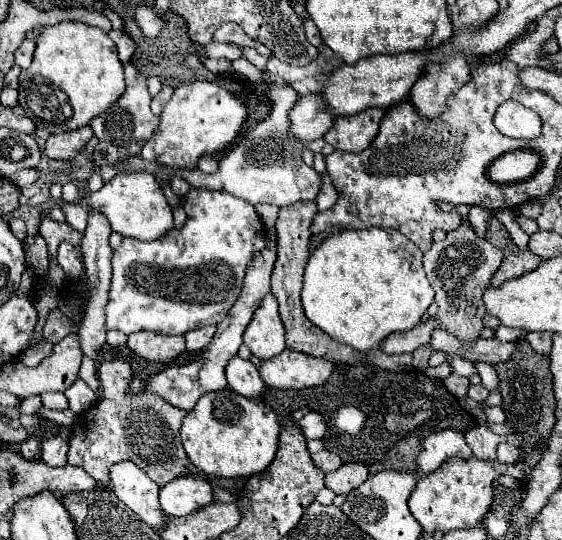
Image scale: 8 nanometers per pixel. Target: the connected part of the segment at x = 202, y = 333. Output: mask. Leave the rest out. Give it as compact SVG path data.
M209 325L209 327L199 327L199 329L189 331L189 333L185 335L185 339L187 339L187 349L189 349L189 351L199 351L199 349L203 349L203 347L213 339L215 329L217 329L215 325Z

